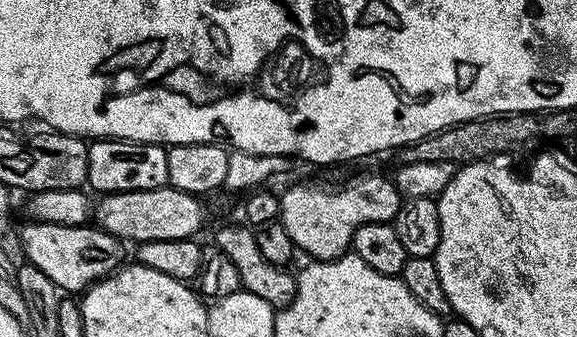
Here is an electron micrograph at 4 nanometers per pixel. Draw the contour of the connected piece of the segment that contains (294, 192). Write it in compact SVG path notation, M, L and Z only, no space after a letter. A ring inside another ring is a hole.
M367 175L344 191L310 191L307 187L291 187L287 192L282 192L279 201L279 219L285 233L289 233L289 237L302 254L304 251L307 257L315 261L337 259L350 248L351 238L355 236L357 229L361 229L361 225L392 222L399 212L400 202L399 188L388 176L386 179L383 175Z

